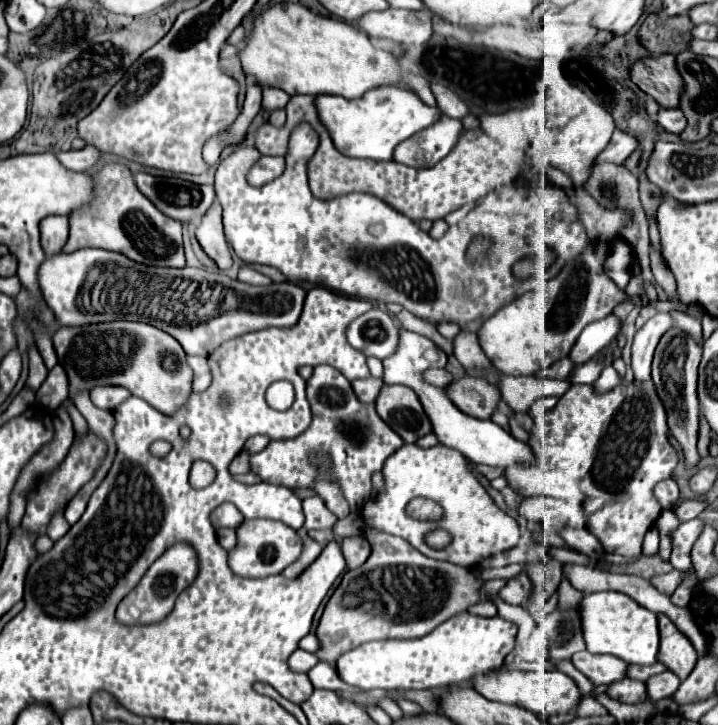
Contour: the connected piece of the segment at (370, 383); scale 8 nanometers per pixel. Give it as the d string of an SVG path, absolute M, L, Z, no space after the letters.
M362 378L362 380L352 380L352 388L358 396L358 400L362 400L364 404L374 404L380 388L382 388L382 380L374 380L374 378Z

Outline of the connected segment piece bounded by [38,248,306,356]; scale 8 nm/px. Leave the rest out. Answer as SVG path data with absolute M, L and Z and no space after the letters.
M82 248L72 254L62 252L50 256L46 262L42 262L42 268L38 268L38 284L46 304L54 310L54 316L62 326L82 326L82 324L98 324L114 320L146 322L174 336L190 356L208 356L222 342L242 336L246 332L270 326L290 328L292 324L298 322L306 296L306 290L292 282L252 286L252 284L242 284L240 280L230 280L224 274L212 274L200 268L176 270L176 268L144 266L122 254L100 248Z

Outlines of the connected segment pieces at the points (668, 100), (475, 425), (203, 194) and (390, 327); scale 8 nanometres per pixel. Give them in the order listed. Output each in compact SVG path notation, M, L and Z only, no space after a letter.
M660 54L660 56L646 56L636 60L630 66L630 78L632 82L644 90L646 94L650 94L662 108L676 108L680 102L680 94L682 94L682 78L678 76L676 70L676 56L674 54Z
M432 420L432 432L436 434L440 444L462 452L470 462L476 464L488 464L498 468L506 468L510 464L536 464L532 448L516 440L498 424L492 424L492 420Z
M140 172L134 176L134 182L162 214L182 224L190 224L194 218L202 218L216 196L212 186L198 186L178 178L166 180Z
M372 308L348 326L348 342L362 354L384 360L398 348L398 326L388 312Z

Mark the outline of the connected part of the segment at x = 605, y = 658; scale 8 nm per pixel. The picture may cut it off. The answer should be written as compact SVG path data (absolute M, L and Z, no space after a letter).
M588 650L576 652L572 658L572 664L594 684L612 684L616 680L622 680L626 676L626 662L610 656L610 654L592 654Z

